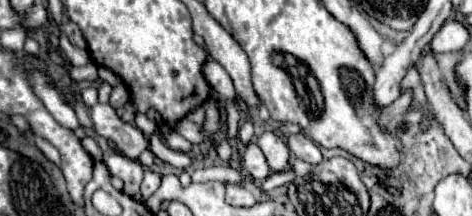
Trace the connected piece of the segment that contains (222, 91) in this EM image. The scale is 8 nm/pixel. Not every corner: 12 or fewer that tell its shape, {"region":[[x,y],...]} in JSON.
{"region":[[207,59],[203,73],[217,97],[237,103],[233,81],[217,61]]}

